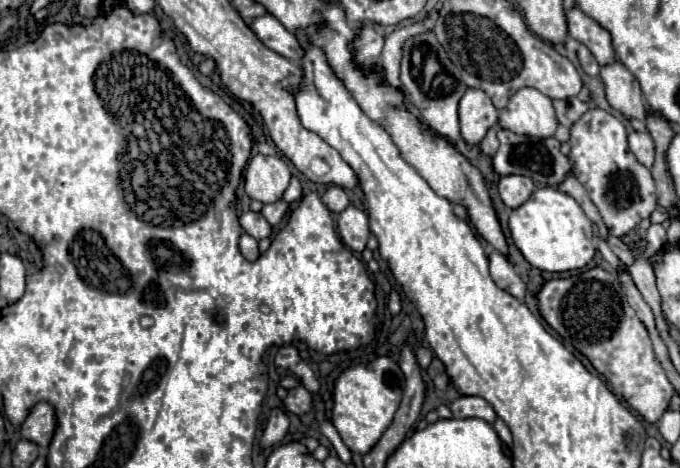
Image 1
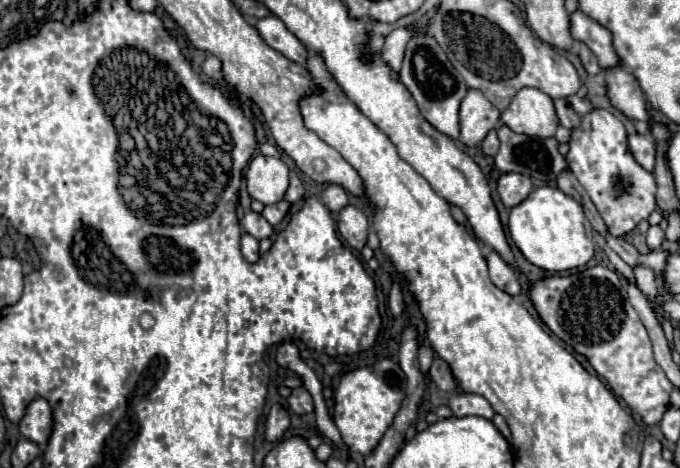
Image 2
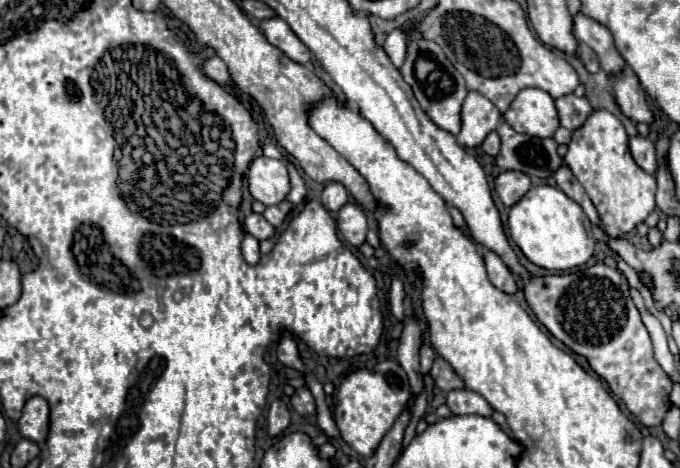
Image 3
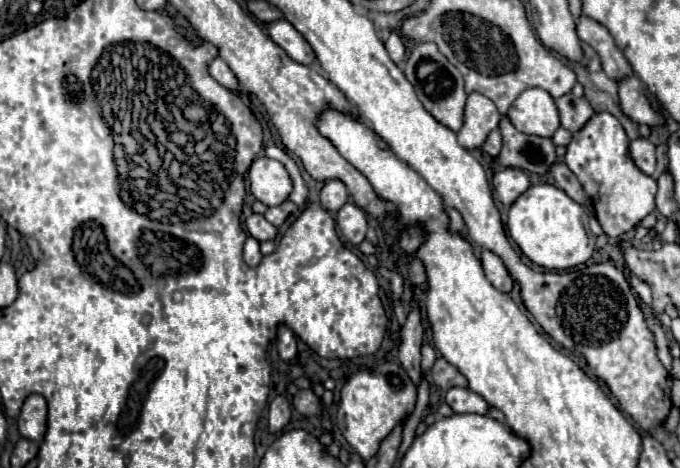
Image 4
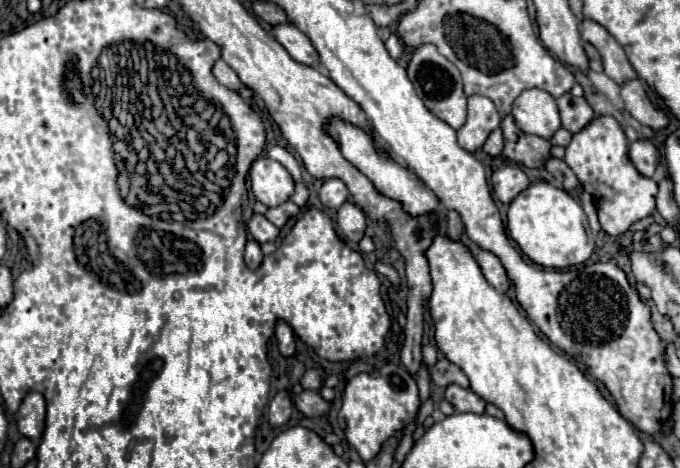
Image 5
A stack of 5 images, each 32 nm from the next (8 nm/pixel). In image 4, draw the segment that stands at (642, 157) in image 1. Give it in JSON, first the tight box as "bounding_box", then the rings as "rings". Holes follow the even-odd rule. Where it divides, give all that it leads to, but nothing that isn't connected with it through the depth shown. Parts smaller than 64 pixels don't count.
{"bounding_box":[630,138,656,176],"rings":[[[636,138],[630,142],[630,156],[634,164],[648,176],[654,174],[656,168],[656,146],[646,138]]]}

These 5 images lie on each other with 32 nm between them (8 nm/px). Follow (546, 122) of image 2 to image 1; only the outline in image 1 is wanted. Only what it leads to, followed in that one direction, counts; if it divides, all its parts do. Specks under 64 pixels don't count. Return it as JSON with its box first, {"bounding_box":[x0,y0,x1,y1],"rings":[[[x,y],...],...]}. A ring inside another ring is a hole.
{"bounding_box":[498,88,558,138],"rings":[[[522,88],[510,98],[508,106],[500,110],[498,124],[514,134],[550,138],[556,132],[558,120],[548,96],[536,88]]]}

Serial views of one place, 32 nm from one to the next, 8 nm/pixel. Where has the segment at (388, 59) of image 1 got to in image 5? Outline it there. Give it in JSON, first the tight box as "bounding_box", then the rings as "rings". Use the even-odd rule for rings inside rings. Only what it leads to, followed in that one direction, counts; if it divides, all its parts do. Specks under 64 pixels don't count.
{"bounding_box":[386,34,404,60],"rings":[[[392,34],[386,42],[386,50],[388,50],[388,54],[394,58],[394,60],[400,60],[400,56],[402,56],[402,52],[404,52],[404,46],[402,46],[402,42],[400,42],[400,38],[396,36],[396,34]]]}

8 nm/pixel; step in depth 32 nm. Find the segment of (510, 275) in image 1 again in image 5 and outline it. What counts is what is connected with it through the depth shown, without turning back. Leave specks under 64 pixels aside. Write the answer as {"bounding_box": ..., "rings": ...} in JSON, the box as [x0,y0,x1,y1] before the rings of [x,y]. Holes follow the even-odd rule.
{"bounding_box":[476,250,510,292],"rings":[[[480,250],[476,256],[476,262],[480,264],[480,270],[484,274],[484,278],[488,280],[488,284],[492,284],[498,292],[506,292],[510,288],[510,280],[498,260],[498,256],[494,256],[492,252]]]}

